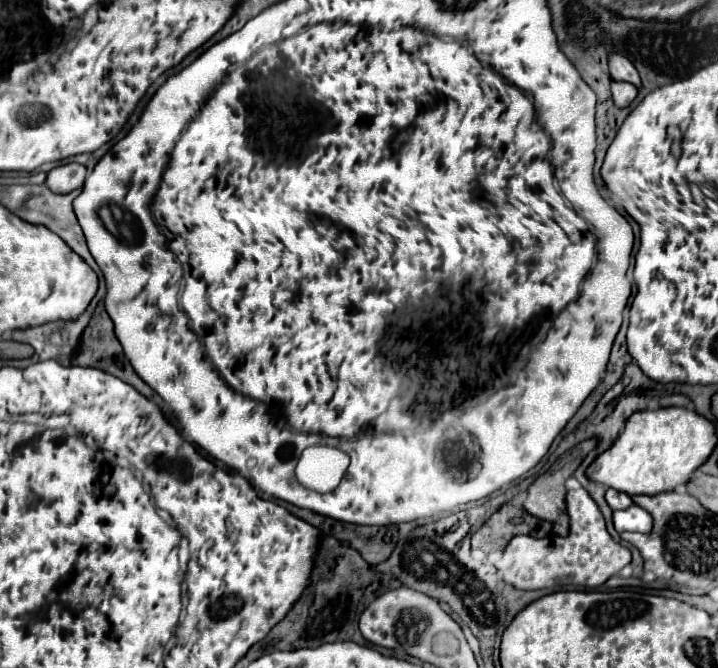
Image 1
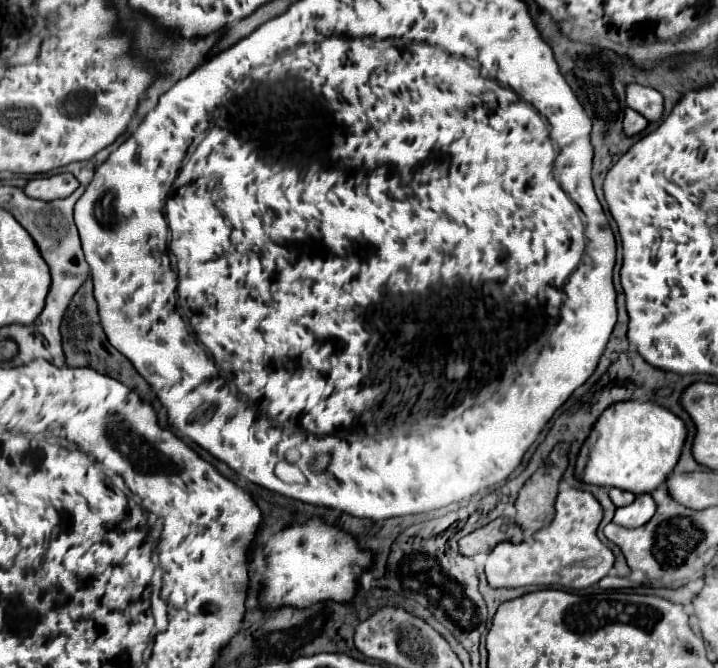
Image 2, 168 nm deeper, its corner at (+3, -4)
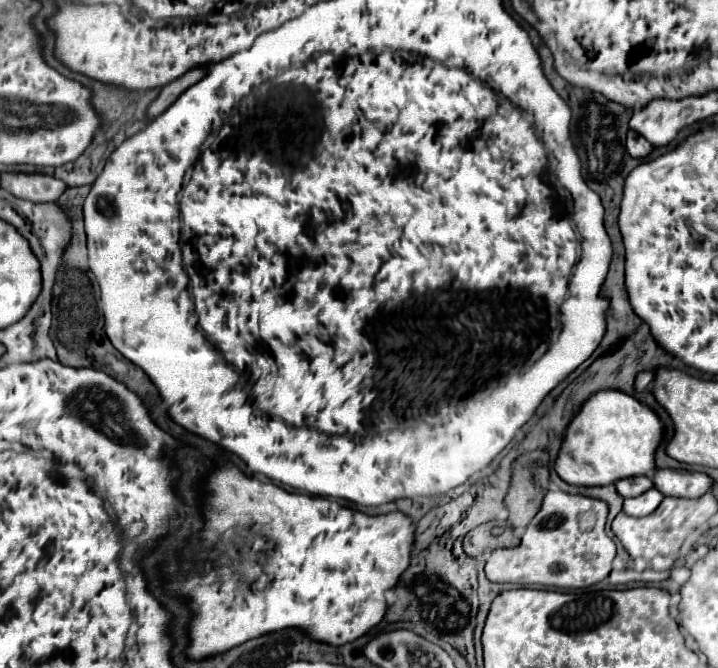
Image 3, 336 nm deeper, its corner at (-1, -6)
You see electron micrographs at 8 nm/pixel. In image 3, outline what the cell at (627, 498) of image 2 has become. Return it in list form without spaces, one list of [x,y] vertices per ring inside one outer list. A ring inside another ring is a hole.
[[[638,475],[638,479],[620,479],[614,485],[616,485],[618,493],[626,499],[626,497],[636,497],[636,495],[642,495],[644,491],[648,491],[652,487],[652,481],[648,477]]]

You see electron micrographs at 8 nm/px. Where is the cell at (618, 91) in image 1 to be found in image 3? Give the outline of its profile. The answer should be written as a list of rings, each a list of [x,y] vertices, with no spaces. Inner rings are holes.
[[[632,131],[628,133],[626,149],[628,149],[630,157],[634,157],[634,159],[642,159],[642,157],[648,157],[652,153],[652,145],[644,137],[640,137],[640,135],[632,133]]]

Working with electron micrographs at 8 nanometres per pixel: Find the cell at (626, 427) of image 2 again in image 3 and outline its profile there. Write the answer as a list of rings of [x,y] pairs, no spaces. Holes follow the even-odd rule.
[[[602,389],[590,395],[568,423],[554,471],[570,485],[610,485],[624,477],[648,475],[654,471],[654,451],[662,439],[664,425],[656,413],[634,397]]]

